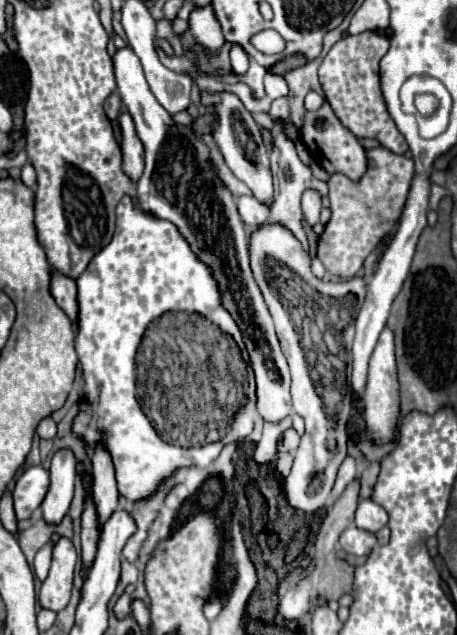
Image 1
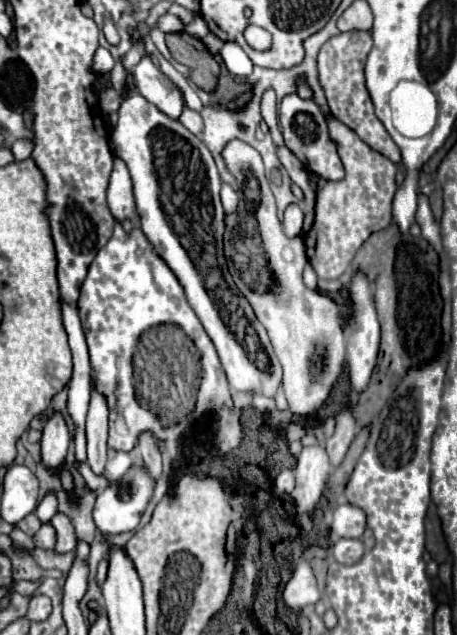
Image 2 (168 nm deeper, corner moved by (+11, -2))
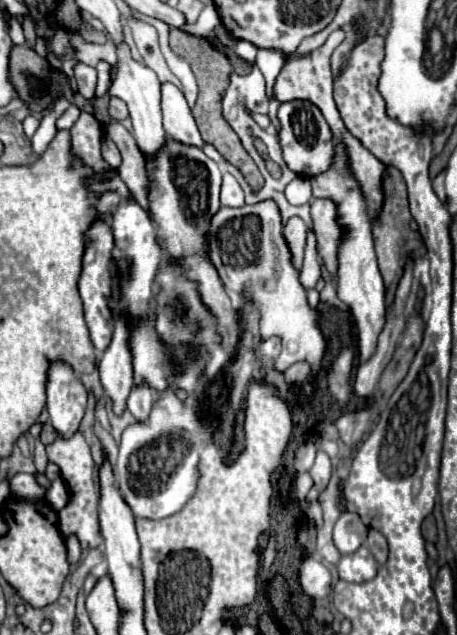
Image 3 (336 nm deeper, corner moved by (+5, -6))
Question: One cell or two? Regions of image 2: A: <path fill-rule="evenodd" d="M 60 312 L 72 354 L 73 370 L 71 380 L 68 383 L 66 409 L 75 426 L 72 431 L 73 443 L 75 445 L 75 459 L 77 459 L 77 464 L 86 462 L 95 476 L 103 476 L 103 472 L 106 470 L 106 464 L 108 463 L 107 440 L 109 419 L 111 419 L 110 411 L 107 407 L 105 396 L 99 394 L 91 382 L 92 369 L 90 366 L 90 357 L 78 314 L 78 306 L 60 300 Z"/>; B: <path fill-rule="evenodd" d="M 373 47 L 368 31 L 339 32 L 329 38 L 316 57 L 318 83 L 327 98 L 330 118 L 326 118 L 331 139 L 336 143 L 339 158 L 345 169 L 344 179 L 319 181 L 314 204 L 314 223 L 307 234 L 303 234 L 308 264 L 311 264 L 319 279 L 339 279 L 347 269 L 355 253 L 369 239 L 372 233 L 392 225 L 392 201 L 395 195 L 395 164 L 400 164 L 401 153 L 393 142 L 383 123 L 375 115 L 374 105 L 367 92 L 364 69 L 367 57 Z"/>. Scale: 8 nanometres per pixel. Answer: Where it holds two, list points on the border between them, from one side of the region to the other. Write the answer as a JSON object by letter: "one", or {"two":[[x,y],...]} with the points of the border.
{"A":{"two":[[93,387],[90,391],[85,417],[86,461]]},"B":{"two":[[331,116],[334,116],[351,128],[371,147],[395,163]]}}

